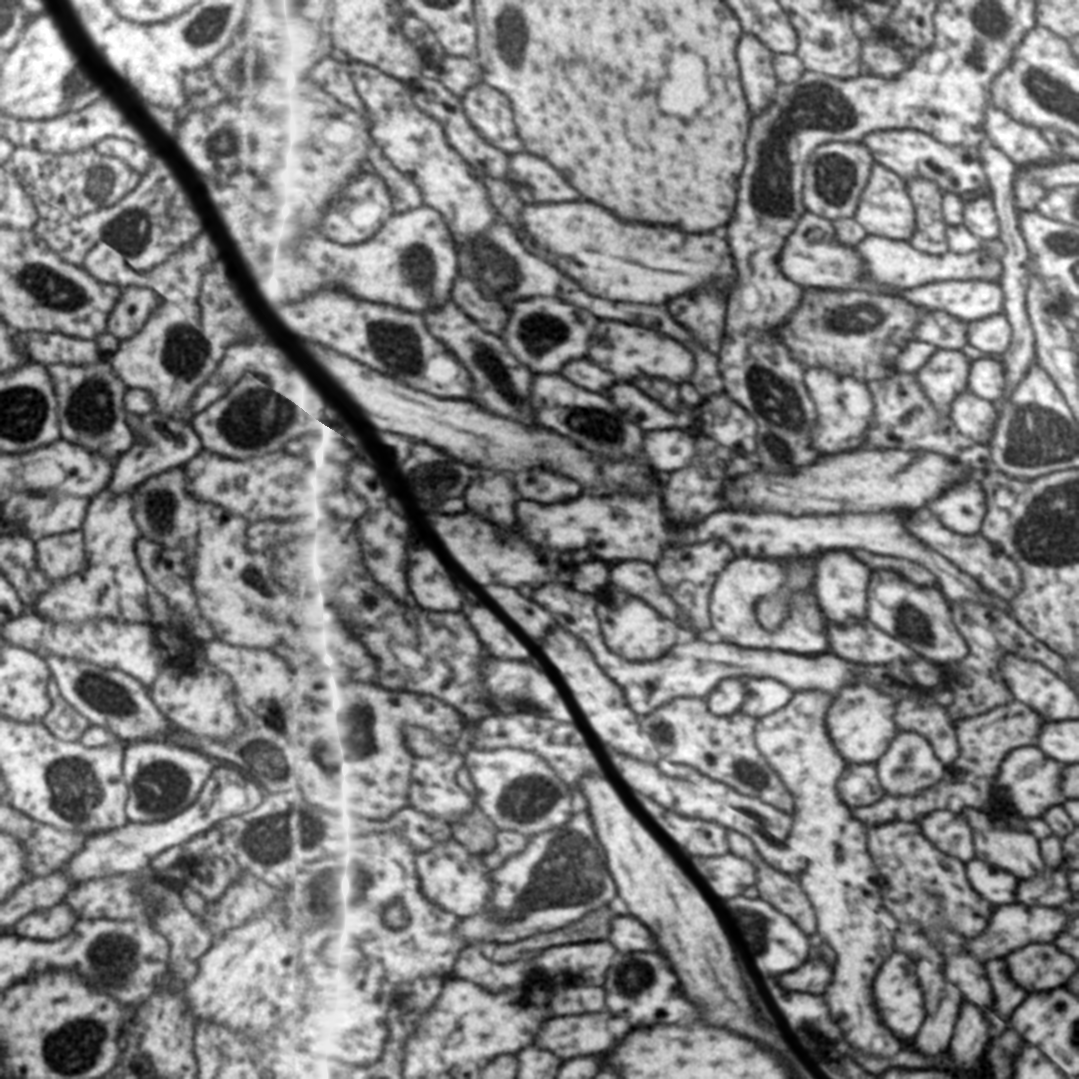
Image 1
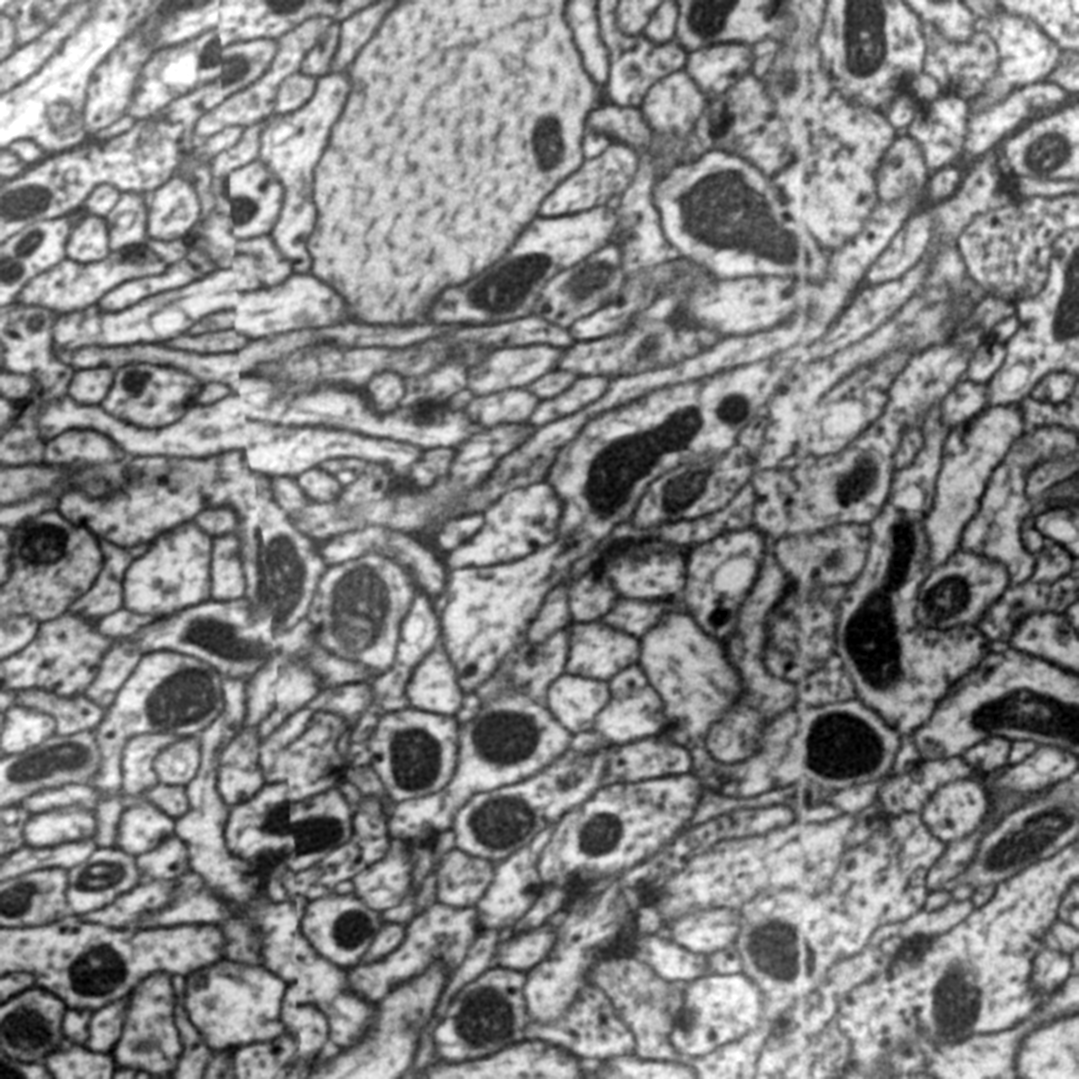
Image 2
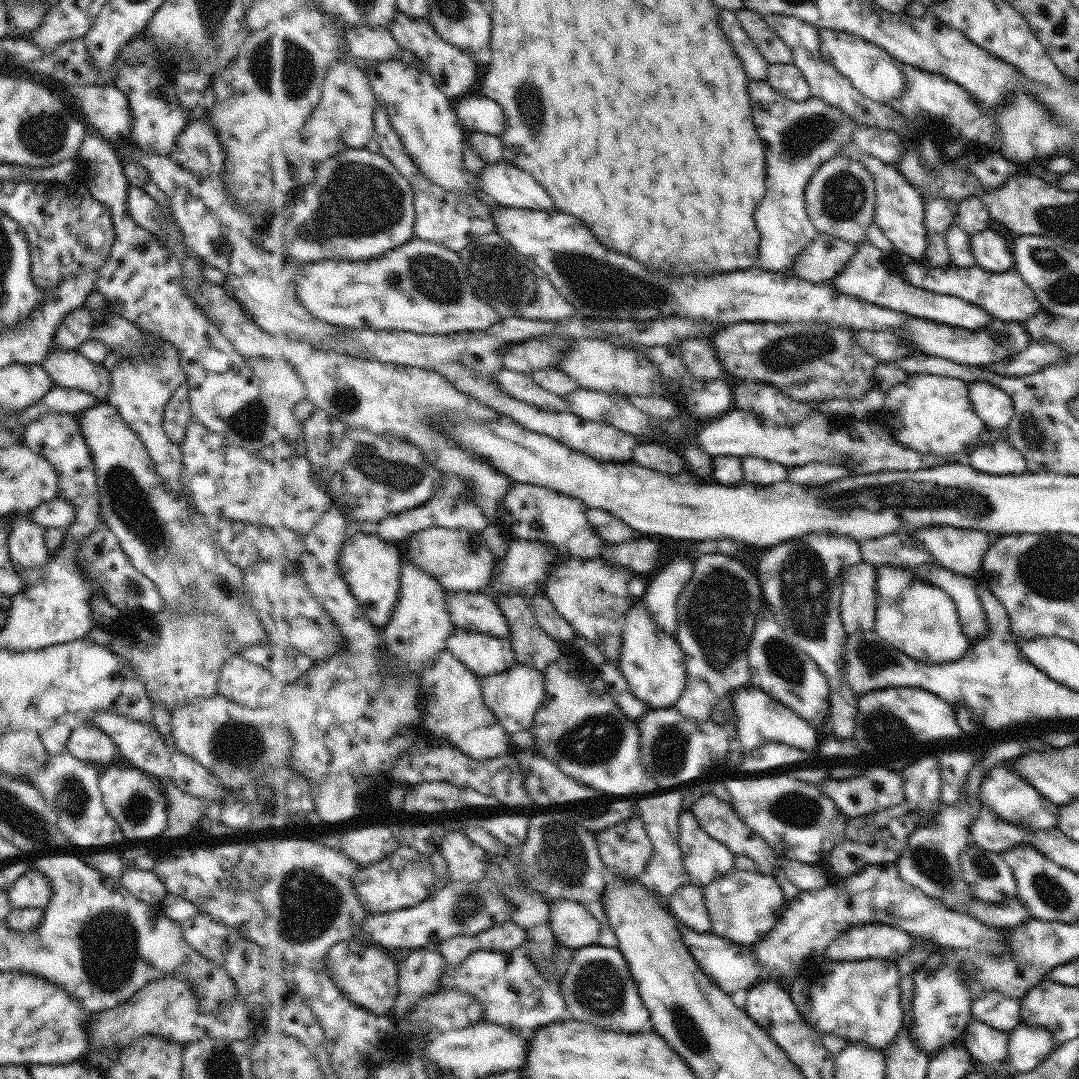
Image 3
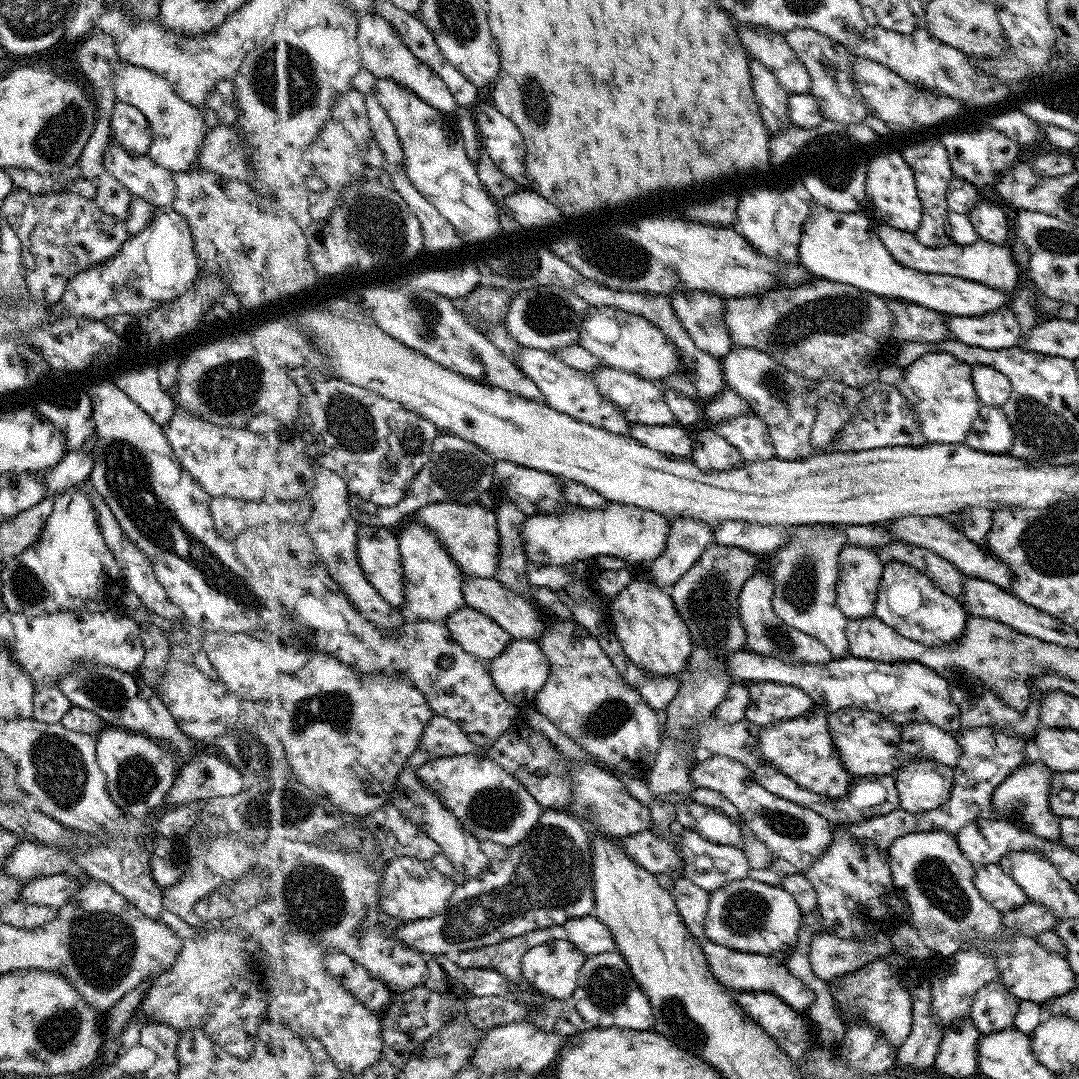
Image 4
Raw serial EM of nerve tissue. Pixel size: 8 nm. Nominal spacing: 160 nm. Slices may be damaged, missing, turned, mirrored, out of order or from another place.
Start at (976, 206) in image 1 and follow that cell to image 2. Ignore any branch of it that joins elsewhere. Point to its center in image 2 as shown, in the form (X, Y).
(89, 243)

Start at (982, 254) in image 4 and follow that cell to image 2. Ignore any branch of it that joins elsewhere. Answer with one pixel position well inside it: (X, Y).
(68, 287)

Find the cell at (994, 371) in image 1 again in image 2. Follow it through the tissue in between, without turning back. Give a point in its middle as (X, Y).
(87, 387)

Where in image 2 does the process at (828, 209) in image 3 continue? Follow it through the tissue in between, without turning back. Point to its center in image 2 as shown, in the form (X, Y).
(246, 200)

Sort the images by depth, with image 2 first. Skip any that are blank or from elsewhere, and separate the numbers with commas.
2, 3, 4, 1

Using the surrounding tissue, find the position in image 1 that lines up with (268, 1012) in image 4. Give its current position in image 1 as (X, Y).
(285, 1028)

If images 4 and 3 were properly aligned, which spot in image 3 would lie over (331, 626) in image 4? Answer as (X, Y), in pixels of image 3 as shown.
(335, 645)

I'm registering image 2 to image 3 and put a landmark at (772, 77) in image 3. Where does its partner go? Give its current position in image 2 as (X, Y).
(307, 88)

